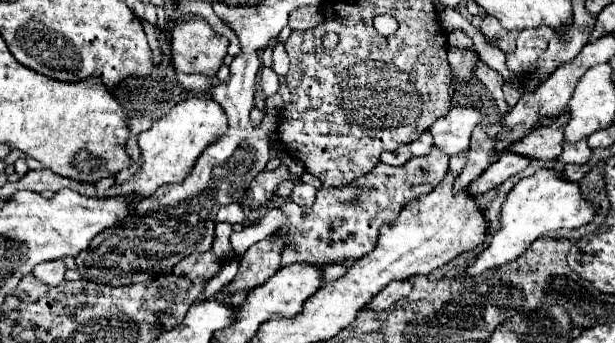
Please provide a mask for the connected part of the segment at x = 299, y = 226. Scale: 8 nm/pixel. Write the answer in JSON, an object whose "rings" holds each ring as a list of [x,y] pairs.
{"rings":[[[433,147],[429,155],[413,157],[401,167],[379,163],[375,169],[345,187],[321,187],[311,207],[299,207],[293,201],[281,203],[279,209],[285,213],[287,223],[281,225],[277,233],[289,241],[281,253],[281,267],[291,263],[325,267],[363,257],[375,247],[379,227],[393,221],[407,201],[431,193],[431,189],[435,189],[447,175],[447,167],[449,157]]]}

